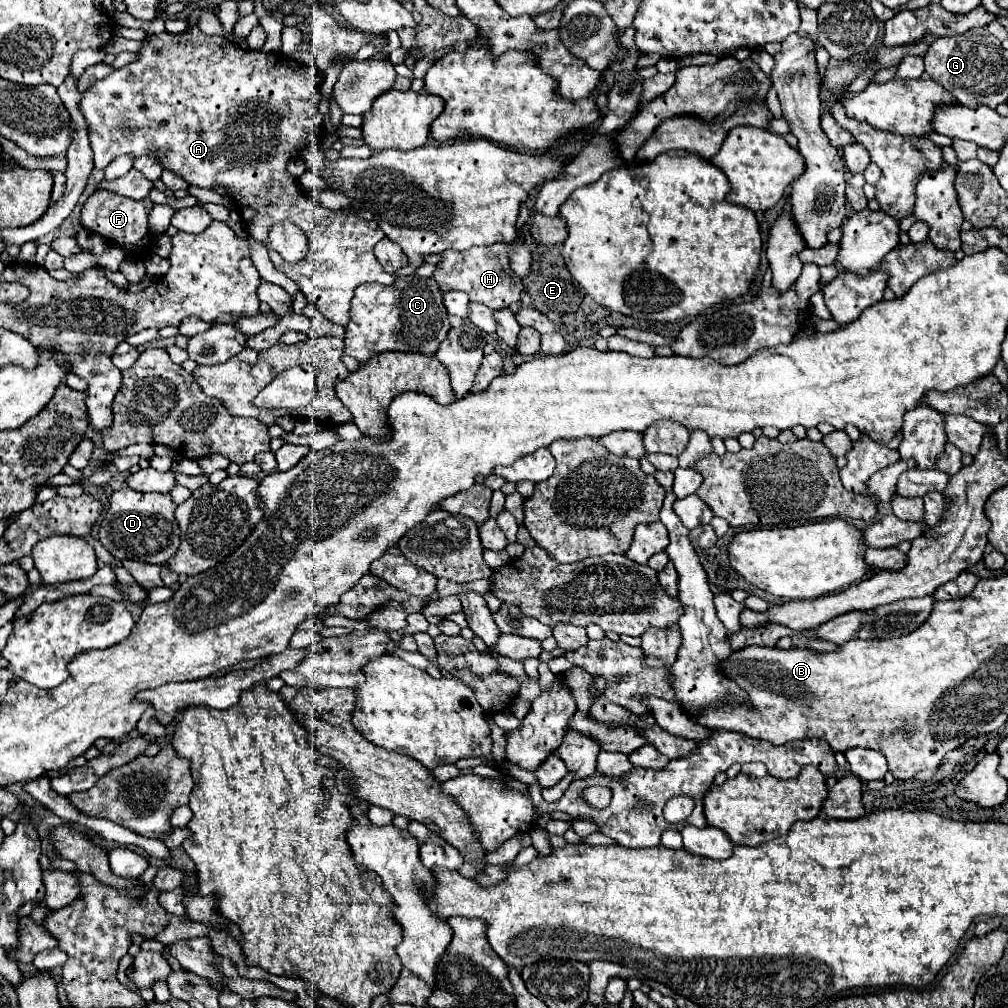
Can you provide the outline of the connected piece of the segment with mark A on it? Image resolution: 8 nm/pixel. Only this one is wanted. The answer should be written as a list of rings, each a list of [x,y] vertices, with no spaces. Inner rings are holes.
[[[194,11],[190,15],[190,27],[180,35],[160,33],[148,37],[138,61],[114,71],[104,81],[96,81],[92,89],[82,93],[80,109],[90,125],[90,143],[94,149],[96,167],[92,170],[76,207],[60,229],[65,236],[73,237],[82,205],[96,191],[96,185],[104,179],[104,167],[110,161],[120,155],[148,155],[158,159],[164,169],[180,175],[190,185],[206,189],[214,185],[230,187],[230,199],[240,211],[248,233],[262,243],[266,243],[268,231],[274,223],[292,221],[294,225],[298,225],[306,233],[310,243],[310,253],[306,261],[300,265],[288,265],[278,253],[272,251],[270,261],[278,271],[282,271],[304,291],[306,299],[314,303],[328,321],[348,325],[348,311],[350,301],[354,297],[354,289],[362,283],[374,281],[382,285],[392,285],[394,275],[386,273],[374,257],[374,245],[384,239],[384,231],[376,225],[376,221],[364,221],[356,215],[346,215],[342,211],[330,211],[320,207],[310,199],[306,191],[298,187],[298,181],[286,171],[290,153],[300,143],[310,145],[316,137],[322,139],[324,131],[318,103],[323,98],[319,87],[323,74],[316,77],[314,67],[302,65],[284,53],[252,51],[236,45],[226,37],[204,35],[196,27],[198,15],[200,11]]]

